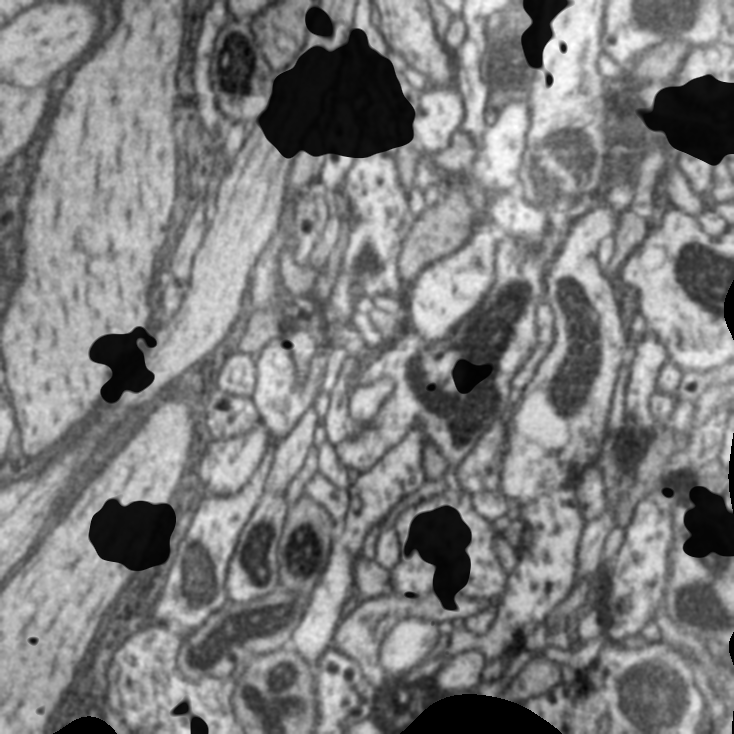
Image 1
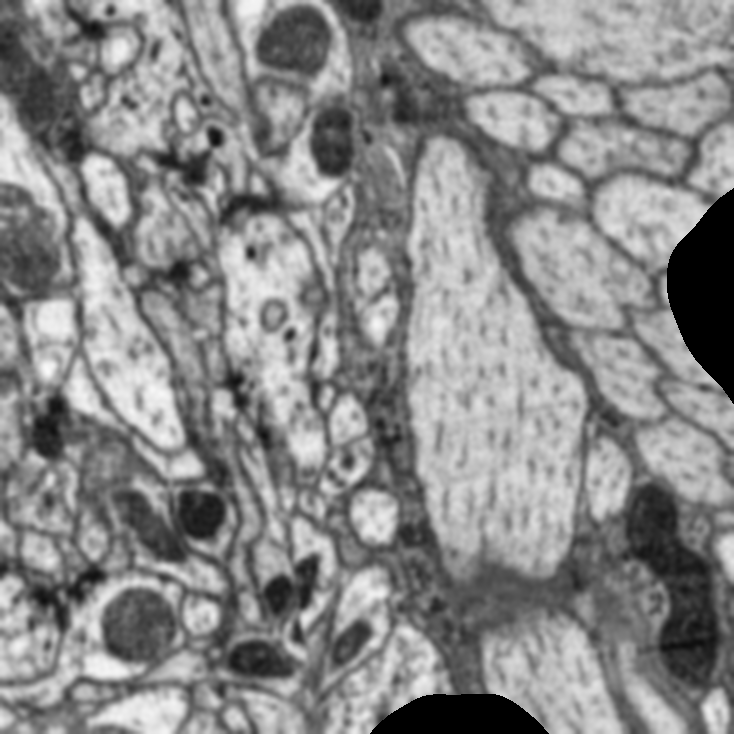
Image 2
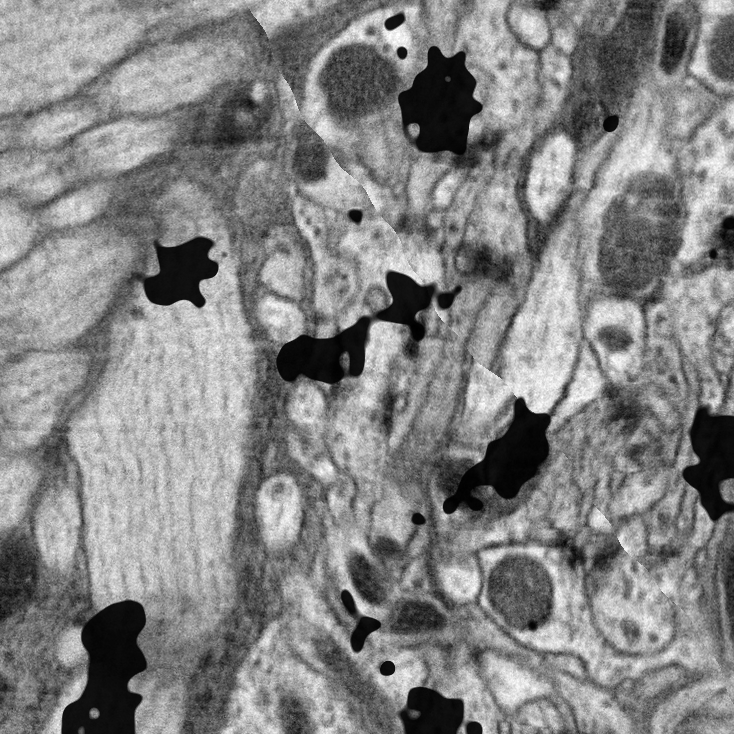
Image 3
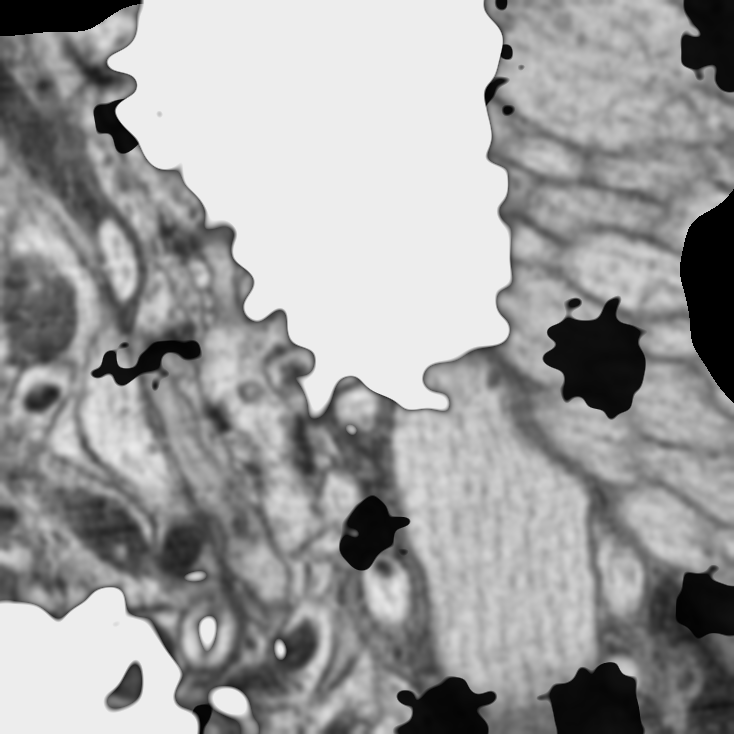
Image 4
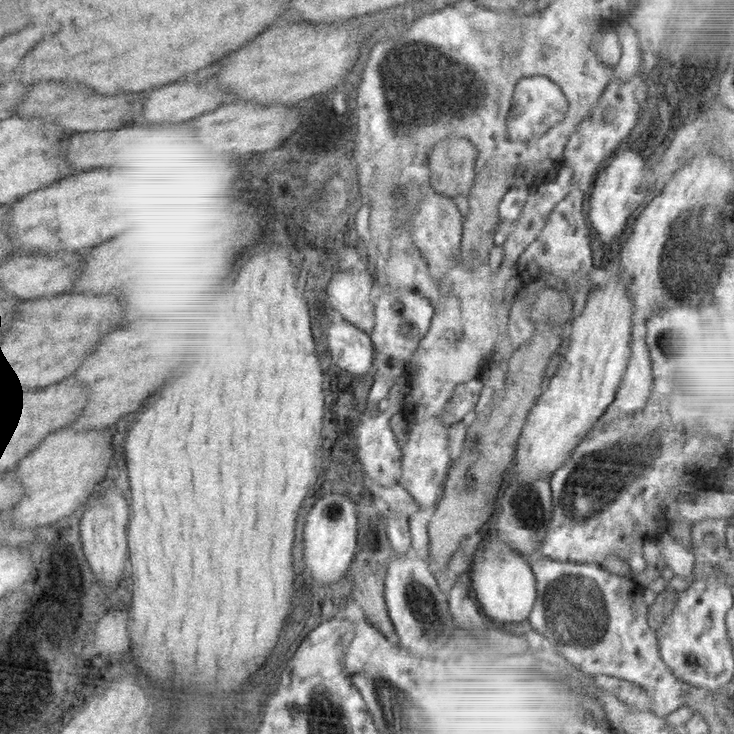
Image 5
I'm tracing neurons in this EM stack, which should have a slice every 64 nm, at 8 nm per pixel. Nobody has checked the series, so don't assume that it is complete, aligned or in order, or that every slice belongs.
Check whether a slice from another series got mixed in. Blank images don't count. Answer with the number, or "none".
none

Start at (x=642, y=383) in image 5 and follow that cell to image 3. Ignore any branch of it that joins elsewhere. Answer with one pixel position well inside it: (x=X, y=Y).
(x=586, y=385)

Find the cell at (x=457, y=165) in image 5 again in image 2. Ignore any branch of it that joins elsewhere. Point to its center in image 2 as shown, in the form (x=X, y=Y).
(x=284, y=107)

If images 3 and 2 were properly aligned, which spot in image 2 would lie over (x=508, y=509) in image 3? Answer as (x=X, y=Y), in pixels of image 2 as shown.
(x=148, y=541)

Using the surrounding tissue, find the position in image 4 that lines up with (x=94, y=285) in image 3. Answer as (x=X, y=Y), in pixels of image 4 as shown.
(x=525, y=337)

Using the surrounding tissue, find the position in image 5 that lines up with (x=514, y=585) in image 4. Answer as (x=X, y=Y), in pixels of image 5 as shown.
(x=207, y=530)

